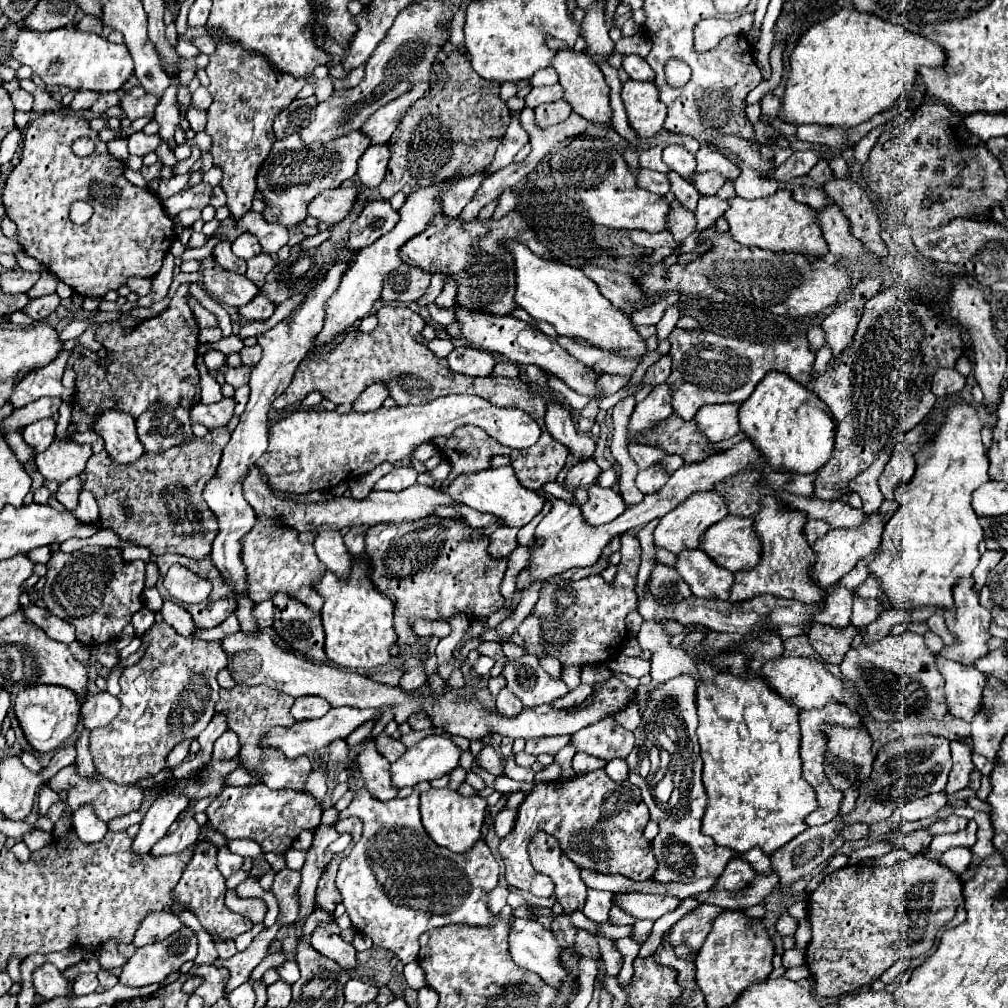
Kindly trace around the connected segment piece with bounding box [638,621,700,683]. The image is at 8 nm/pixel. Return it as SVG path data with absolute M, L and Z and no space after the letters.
M644 621L638 633L638 643L642 649L648 649L652 653L650 675L656 683L666 683L678 675L690 675L700 683L694 657L690 657L682 647L670 645L670 633L664 629L662 621Z

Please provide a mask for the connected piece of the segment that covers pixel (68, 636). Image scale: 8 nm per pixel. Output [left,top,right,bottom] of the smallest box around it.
[20,605,76,645]

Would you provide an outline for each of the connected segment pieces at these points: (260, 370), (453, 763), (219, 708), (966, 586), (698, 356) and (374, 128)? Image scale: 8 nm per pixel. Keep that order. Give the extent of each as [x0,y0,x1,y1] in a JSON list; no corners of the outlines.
[[202,249,352,635],[392,735,460,787],[216,685,312,789],[938,579,992,667],[668,329,816,421],[360,81,430,145]]

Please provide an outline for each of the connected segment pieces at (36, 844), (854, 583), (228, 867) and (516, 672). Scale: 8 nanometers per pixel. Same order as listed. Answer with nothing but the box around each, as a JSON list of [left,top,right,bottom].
[[22,831,52,851],[840,555,874,591],[216,847,242,877],[502,655,570,705]]

